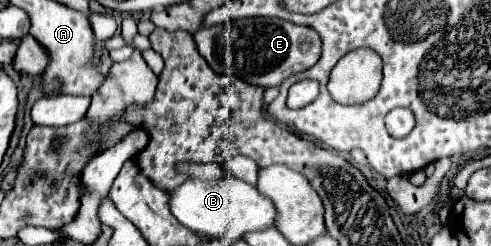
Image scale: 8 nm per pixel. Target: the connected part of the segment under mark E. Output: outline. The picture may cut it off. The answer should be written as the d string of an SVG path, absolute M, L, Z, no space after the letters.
M275 17L235 19L199 29L193 35L201 57L215 73L231 73L261 87L281 85L283 79L313 67L321 57L321 37L315 29Z

